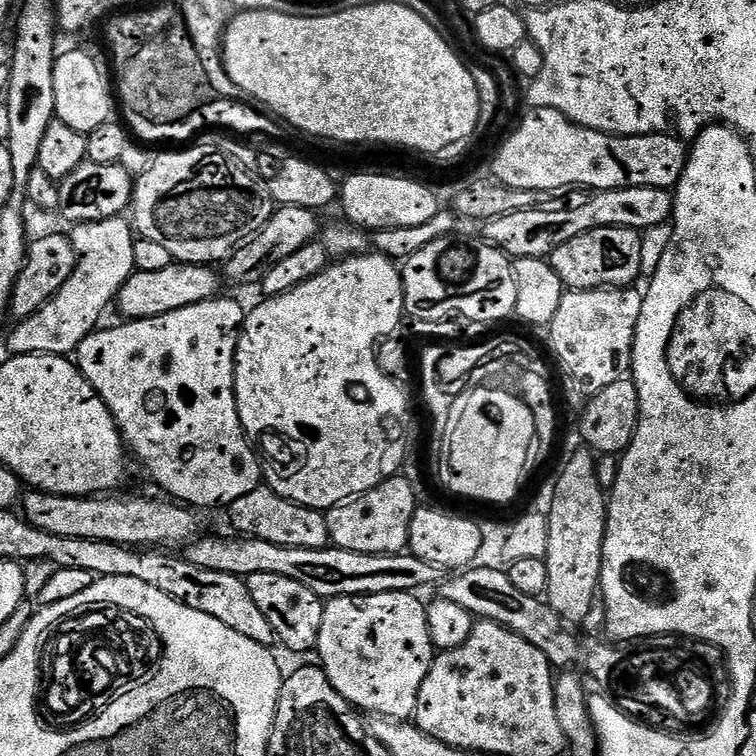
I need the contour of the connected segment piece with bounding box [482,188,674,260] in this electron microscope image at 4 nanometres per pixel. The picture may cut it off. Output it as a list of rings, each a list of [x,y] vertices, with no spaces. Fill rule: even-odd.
[[[615,188],[609,192],[596,192],[585,199],[582,206],[574,206],[574,210],[514,210],[514,214],[502,214],[498,218],[490,218],[483,221],[482,239],[487,244],[493,244],[495,248],[501,248],[509,258],[521,260],[522,258],[534,258],[542,260],[551,257],[562,242],[570,242],[570,238],[578,238],[578,234],[586,234],[590,230],[599,228],[634,228],[645,230],[659,224],[669,223],[672,215],[672,202],[674,196],[671,191],[663,188]]]

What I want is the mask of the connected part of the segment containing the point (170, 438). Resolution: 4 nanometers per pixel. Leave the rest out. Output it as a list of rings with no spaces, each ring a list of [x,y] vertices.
[[[224,299],[198,302],[145,320],[120,322],[124,324],[117,328],[101,327],[74,353],[76,367],[116,419],[127,451],[136,455],[145,474],[169,492],[173,501],[193,509],[227,506],[262,484],[262,460],[244,434],[236,405],[236,344],[246,308],[236,300]]]

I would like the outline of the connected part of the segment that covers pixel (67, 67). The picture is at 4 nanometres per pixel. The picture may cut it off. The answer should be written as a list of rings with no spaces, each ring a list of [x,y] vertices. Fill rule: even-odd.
[[[64,52],[52,63],[55,119],[66,122],[70,130],[85,134],[105,124],[114,116],[114,84],[109,73],[88,52]]]

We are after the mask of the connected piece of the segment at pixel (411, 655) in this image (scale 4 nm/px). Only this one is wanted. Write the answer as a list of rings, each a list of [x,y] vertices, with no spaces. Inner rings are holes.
[[[383,592],[382,594],[370,594],[369,596],[333,596],[331,599],[325,603],[324,613],[322,614],[322,630],[320,631],[320,643],[318,645],[318,653],[320,652],[319,663],[322,665],[324,673],[328,675],[328,681],[334,686],[334,690],[338,690],[338,694],[342,694],[342,698],[346,698],[349,704],[352,705],[353,709],[363,710],[365,713],[376,712],[377,717],[387,718],[390,720],[398,720],[401,722],[407,721],[409,718],[415,717],[416,714],[416,703],[418,702],[418,690],[422,690],[422,682],[426,678],[426,674],[430,670],[434,659],[434,649],[432,647],[432,639],[430,638],[430,626],[426,622],[426,604],[422,599],[419,600],[419,595],[413,594],[411,592]]]

